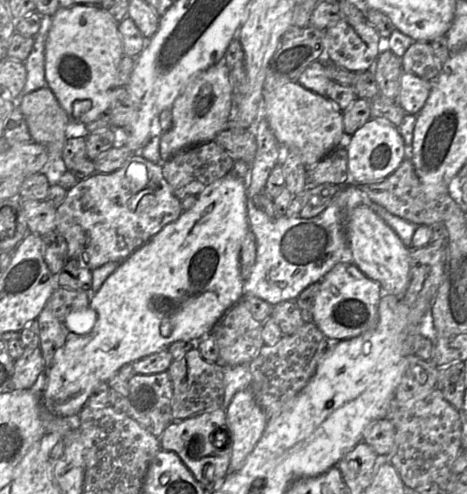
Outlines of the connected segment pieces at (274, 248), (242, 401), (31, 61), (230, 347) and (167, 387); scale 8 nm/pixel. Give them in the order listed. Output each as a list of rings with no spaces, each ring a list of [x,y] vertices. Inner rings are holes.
[[[357,185],[347,187],[331,205],[313,218],[287,218],[286,215],[270,218],[254,205],[252,198],[247,198],[249,227],[256,238],[256,260],[248,279],[244,281],[244,294],[261,298],[272,306],[282,301],[296,300],[305,288],[320,282],[336,264],[353,263],[345,222],[347,215],[359,205],[371,208],[395,231],[406,247],[412,248],[412,237],[419,225],[374,203]]]
[[[251,389],[238,391],[225,410],[232,442],[228,473],[238,471],[263,435],[267,417],[255,401]]]
[[[41,16],[41,26],[35,36],[33,48],[24,62],[27,70],[27,78],[19,98],[47,86],[45,79],[45,45],[51,24],[52,16]]]
[[[243,300],[224,313],[211,331],[219,349],[219,362],[225,366],[250,364],[265,345],[263,323],[257,321]]]
[[[168,371],[134,374],[129,380],[129,408],[126,414],[160,438],[172,422],[172,382]]]

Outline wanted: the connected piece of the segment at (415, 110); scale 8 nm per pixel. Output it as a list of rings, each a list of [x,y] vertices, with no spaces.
[[[402,72],[400,76],[400,90],[398,104],[403,110],[411,115],[417,116],[430,94],[433,82]]]

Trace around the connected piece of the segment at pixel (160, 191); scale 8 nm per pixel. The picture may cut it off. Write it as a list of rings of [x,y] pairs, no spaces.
[[[139,153],[131,155],[124,164],[116,171],[108,174],[94,173],[90,177],[79,181],[74,187],[67,190],[67,195],[62,204],[57,208],[57,226],[58,231],[65,238],[68,246],[69,258],[78,260],[82,266],[91,271],[108,262],[122,262],[129,257],[135,250],[145,244],[154,235],[156,235],[165,225],[175,221],[183,212],[181,201],[174,195],[172,187],[163,176],[160,163],[153,163],[142,157]]]

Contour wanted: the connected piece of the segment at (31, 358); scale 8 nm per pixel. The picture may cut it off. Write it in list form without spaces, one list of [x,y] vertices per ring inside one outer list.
[[[40,346],[25,347],[23,354],[14,360],[11,390],[33,389],[41,393],[44,387],[44,359]]]

